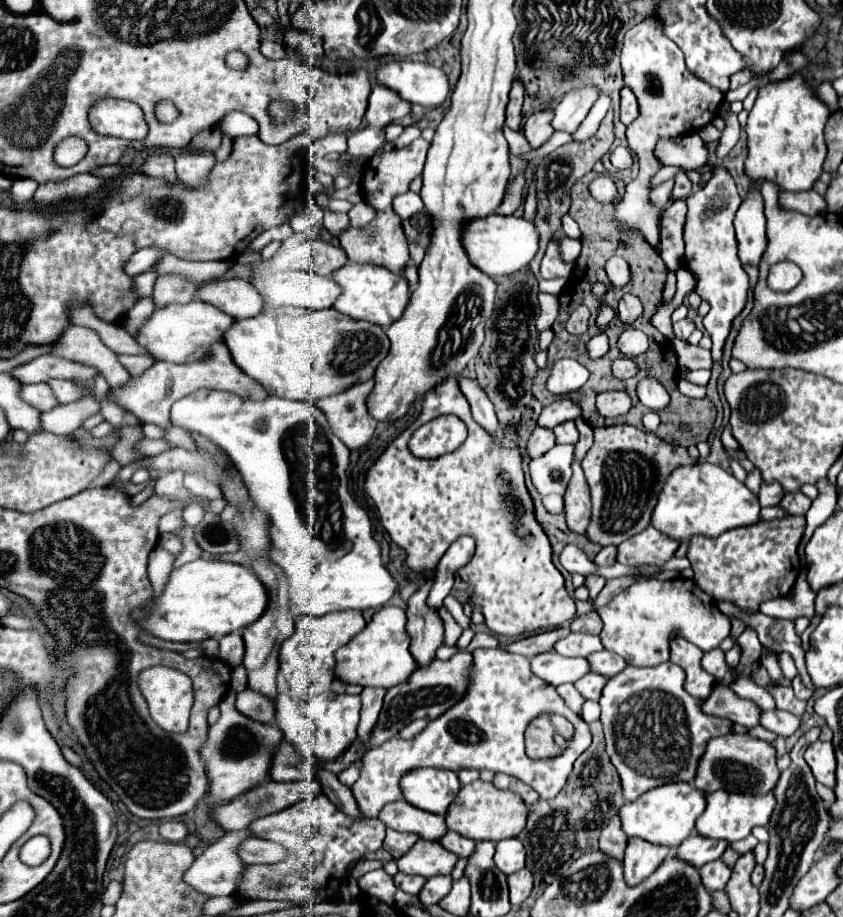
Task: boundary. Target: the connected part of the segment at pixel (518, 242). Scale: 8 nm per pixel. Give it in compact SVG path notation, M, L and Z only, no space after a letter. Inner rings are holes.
M488 215L468 225L468 233L464 233L464 247L468 249L468 257L472 257L472 263L484 273L492 277L512 275L528 267L528 263L538 253L538 231L534 223L528 221L524 215L520 217L518 215Z

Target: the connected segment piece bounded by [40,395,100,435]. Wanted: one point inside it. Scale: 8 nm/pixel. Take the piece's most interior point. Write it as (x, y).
(67, 418)

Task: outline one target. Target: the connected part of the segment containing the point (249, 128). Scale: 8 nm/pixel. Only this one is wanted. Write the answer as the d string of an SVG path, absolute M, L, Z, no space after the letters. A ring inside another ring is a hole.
M228 113L228 117L224 117L224 121L220 121L220 131L224 135L236 139L242 135L256 135L258 125L252 117L244 115L244 113Z

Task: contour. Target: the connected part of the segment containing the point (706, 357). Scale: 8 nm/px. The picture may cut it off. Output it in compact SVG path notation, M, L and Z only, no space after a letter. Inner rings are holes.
M680 339L673 341L673 346L680 367L686 367L686 369L710 369L712 367L712 355L708 349L702 349L698 345L696 347L688 345L686 341L680 341Z

